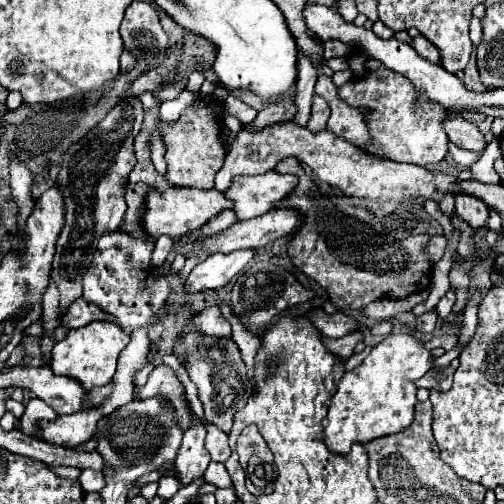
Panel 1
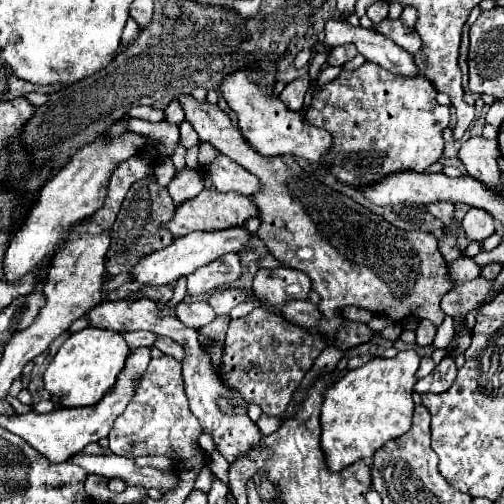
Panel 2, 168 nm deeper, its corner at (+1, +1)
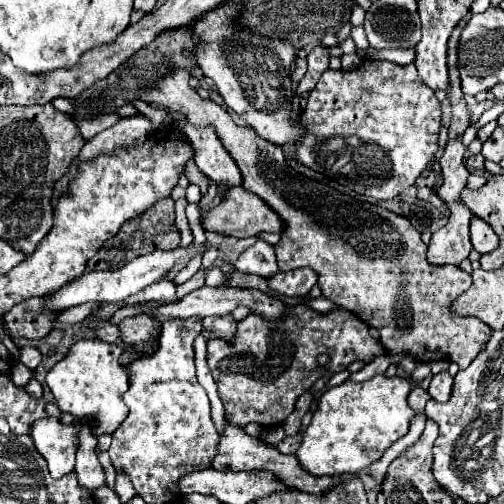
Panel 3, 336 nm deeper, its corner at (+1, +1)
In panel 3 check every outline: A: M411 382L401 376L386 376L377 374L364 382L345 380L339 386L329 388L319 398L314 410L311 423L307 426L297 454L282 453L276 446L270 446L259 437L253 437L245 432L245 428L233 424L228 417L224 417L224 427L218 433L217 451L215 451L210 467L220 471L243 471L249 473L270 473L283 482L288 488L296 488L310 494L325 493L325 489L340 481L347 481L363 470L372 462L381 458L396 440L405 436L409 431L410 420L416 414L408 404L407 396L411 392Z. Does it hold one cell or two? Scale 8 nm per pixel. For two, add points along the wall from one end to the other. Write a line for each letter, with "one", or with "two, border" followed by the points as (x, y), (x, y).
A: two, border (296, 455), (300, 463), (314, 476), (338, 476), (343, 473), (351, 475)

